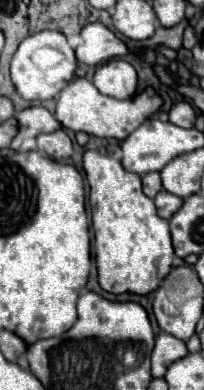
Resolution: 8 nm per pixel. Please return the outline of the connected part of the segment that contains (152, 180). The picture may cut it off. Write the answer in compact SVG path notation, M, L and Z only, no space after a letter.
M146 173L146 175L142 177L142 191L144 191L144 195L148 195L150 199L154 199L160 189L162 189L160 173Z

